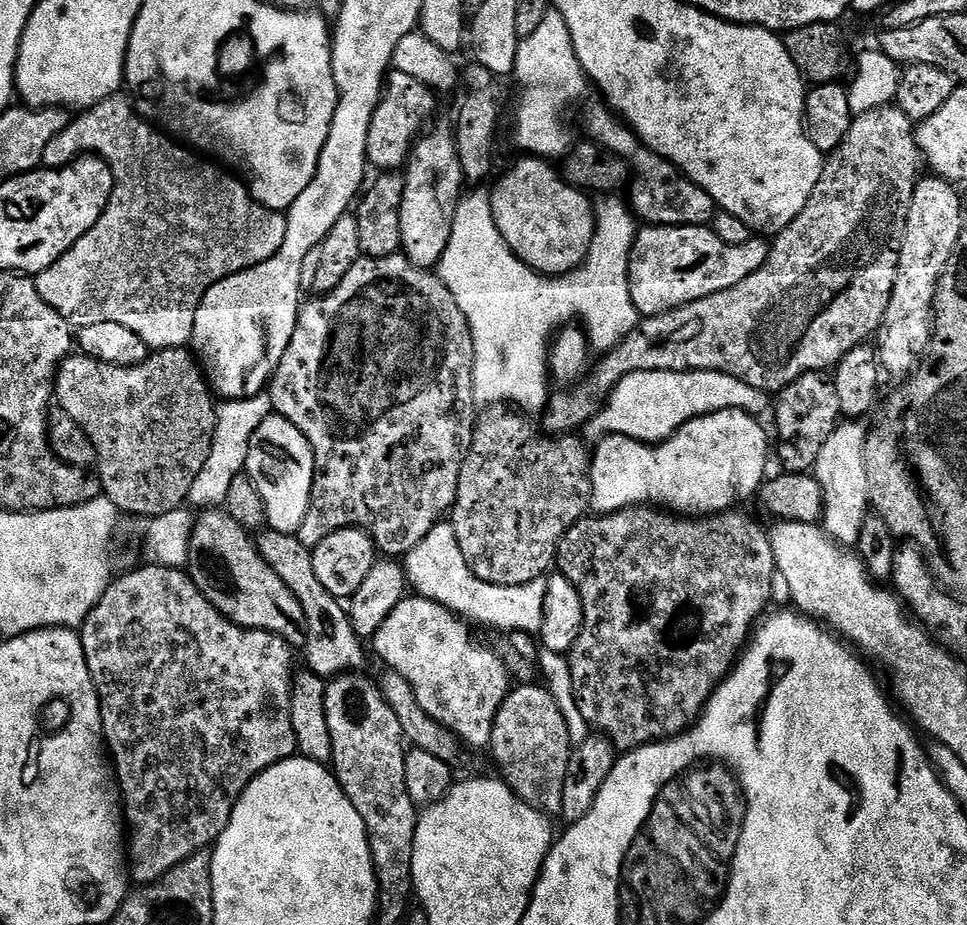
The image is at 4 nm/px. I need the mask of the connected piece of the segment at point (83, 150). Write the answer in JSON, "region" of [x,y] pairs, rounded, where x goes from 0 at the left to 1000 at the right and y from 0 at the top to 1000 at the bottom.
{"region":[[[128,102],[111,104],[105,110],[84,120],[80,124],[83,125],[80,130],[79,126],[71,129],[68,141],[64,141],[64,145],[56,145],[56,149],[48,157],[43,174],[47,183],[69,182],[84,166],[98,166],[104,173],[116,178],[116,194],[122,201],[117,202],[116,216],[110,223],[105,236],[101,236],[99,243],[89,253],[85,253],[85,257],[81,257],[81,262],[77,262],[77,266],[72,266],[72,270],[68,270],[68,275],[64,275],[64,279],[60,279],[60,283],[56,283],[56,288],[52,288],[36,299],[37,312],[53,333],[60,335],[60,339],[64,339],[64,344],[70,346],[75,356],[82,357],[89,352],[97,352],[97,348],[122,348],[125,352],[131,352],[133,357],[139,357],[139,361],[143,361],[143,365],[147,365],[147,370],[151,370],[154,377],[189,376],[199,366],[201,344],[205,339],[205,331],[217,314],[217,309],[230,305],[235,298],[241,298],[250,292],[267,288],[271,283],[275,283],[275,279],[283,279],[283,275],[287,275],[292,262],[296,262],[298,235],[293,229],[284,229],[268,221],[256,206],[256,200],[251,194],[243,195],[240,191],[243,189],[239,185],[200,166],[189,155],[183,154],[179,148],[166,142],[164,137],[158,136],[145,124],[139,116],[138,109],[131,103],[129,104]]]}

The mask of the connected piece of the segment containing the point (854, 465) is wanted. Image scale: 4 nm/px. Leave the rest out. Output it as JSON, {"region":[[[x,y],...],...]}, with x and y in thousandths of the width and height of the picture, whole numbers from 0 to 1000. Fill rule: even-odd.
{"region":[[[878,453],[866,458],[865,464],[854,474],[842,507],[843,517],[850,525],[852,535],[850,570],[869,590],[885,589],[891,564],[900,556],[896,512],[896,478],[899,464],[892,463],[891,458],[888,453]]]}

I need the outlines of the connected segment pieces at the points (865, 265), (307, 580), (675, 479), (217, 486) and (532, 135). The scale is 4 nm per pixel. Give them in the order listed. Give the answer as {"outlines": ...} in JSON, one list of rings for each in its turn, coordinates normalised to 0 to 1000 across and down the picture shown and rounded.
{"outlines":[[[[926,111],[918,112],[915,117],[905,117],[896,123],[884,126],[875,149],[871,149],[869,159],[853,172],[852,186],[848,189],[848,196],[842,210],[838,210],[838,218],[834,218],[829,231],[825,231],[825,236],[821,236],[821,240],[817,240],[817,244],[813,244],[797,261],[794,278],[789,288],[780,292],[780,296],[776,296],[776,301],[767,301],[767,305],[763,305],[763,309],[759,309],[755,314],[747,314],[743,318],[722,322],[709,331],[701,331],[692,337],[663,345],[655,359],[638,376],[624,382],[617,394],[615,390],[614,397],[607,405],[595,412],[590,417],[579,422],[583,424],[572,423],[568,427],[565,444],[560,450],[563,453],[562,466],[573,471],[599,468],[604,459],[610,456],[610,452],[614,452],[616,446],[620,444],[623,438],[628,434],[629,427],[635,422],[635,417],[639,417],[639,413],[643,413],[643,409],[657,402],[746,402],[755,409],[763,409],[763,413],[771,413],[771,417],[780,417],[780,422],[785,424],[791,426],[804,424],[807,426],[816,417],[822,416],[831,406],[845,404],[844,402],[850,401],[851,398],[863,399],[873,384],[879,382],[884,375],[892,373],[898,368],[897,363],[905,364],[909,360],[910,351],[914,349],[914,341],[920,331],[920,322],[929,296],[929,283],[937,268],[935,257],[937,236],[941,231],[941,218],[949,194],[947,181],[950,177],[953,177],[953,170],[951,160],[947,157],[945,131]]],[[[282,571],[270,574],[263,587],[275,612],[279,612],[279,616],[283,616],[283,621],[296,629],[296,638],[308,646],[308,655],[312,655],[312,664],[316,664],[316,694],[312,708],[319,717],[315,718],[317,725],[336,733],[355,731],[357,726],[371,728],[376,718],[377,693],[362,677],[359,656],[345,642],[341,642],[333,629],[329,629],[329,623],[325,621],[323,594],[312,590],[303,576],[289,575]]],[[[752,441],[751,443],[743,443],[734,445],[731,450],[723,450],[714,456],[709,456],[701,464],[697,470],[691,476],[685,476],[681,480],[675,482],[673,480],[665,480],[662,476],[653,476],[646,471],[627,471],[619,480],[615,481],[614,488],[611,490],[612,495],[612,534],[610,537],[610,549],[613,555],[624,556],[626,554],[638,554],[644,549],[655,547],[681,547],[687,551],[698,551],[700,555],[706,556],[713,560],[723,560],[741,554],[751,554],[762,548],[764,541],[774,541],[785,533],[791,518],[790,509],[794,506],[794,489],[796,493],[796,480],[794,484],[794,471],[790,468],[790,463],[786,459],[787,455],[783,451],[778,450],[775,445],[768,445],[762,441]]],[[[277,426],[255,428],[252,432],[232,432],[223,442],[223,468],[217,482],[217,495],[209,504],[209,512],[201,517],[193,544],[203,551],[223,551],[238,534],[238,521],[253,509],[259,486],[259,474],[276,450],[282,449],[281,429]]],[[[568,11],[543,52],[546,53],[542,56],[542,109],[534,121],[534,156],[539,165],[555,171],[582,171],[594,156],[587,139],[587,120],[595,108],[603,106],[606,83],[581,15]]]]}

